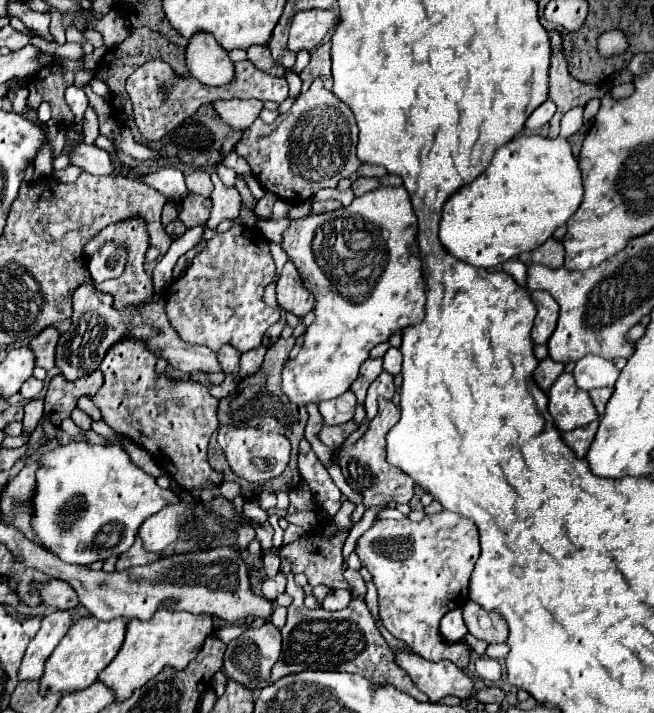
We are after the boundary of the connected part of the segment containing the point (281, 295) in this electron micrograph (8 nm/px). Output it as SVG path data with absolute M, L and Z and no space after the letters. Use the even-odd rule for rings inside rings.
M291 262L285 264L277 280L277 302L285 310L291 310L295 316L305 316L315 308L315 298L311 292L307 292L303 276L299 276L299 270L295 270Z

